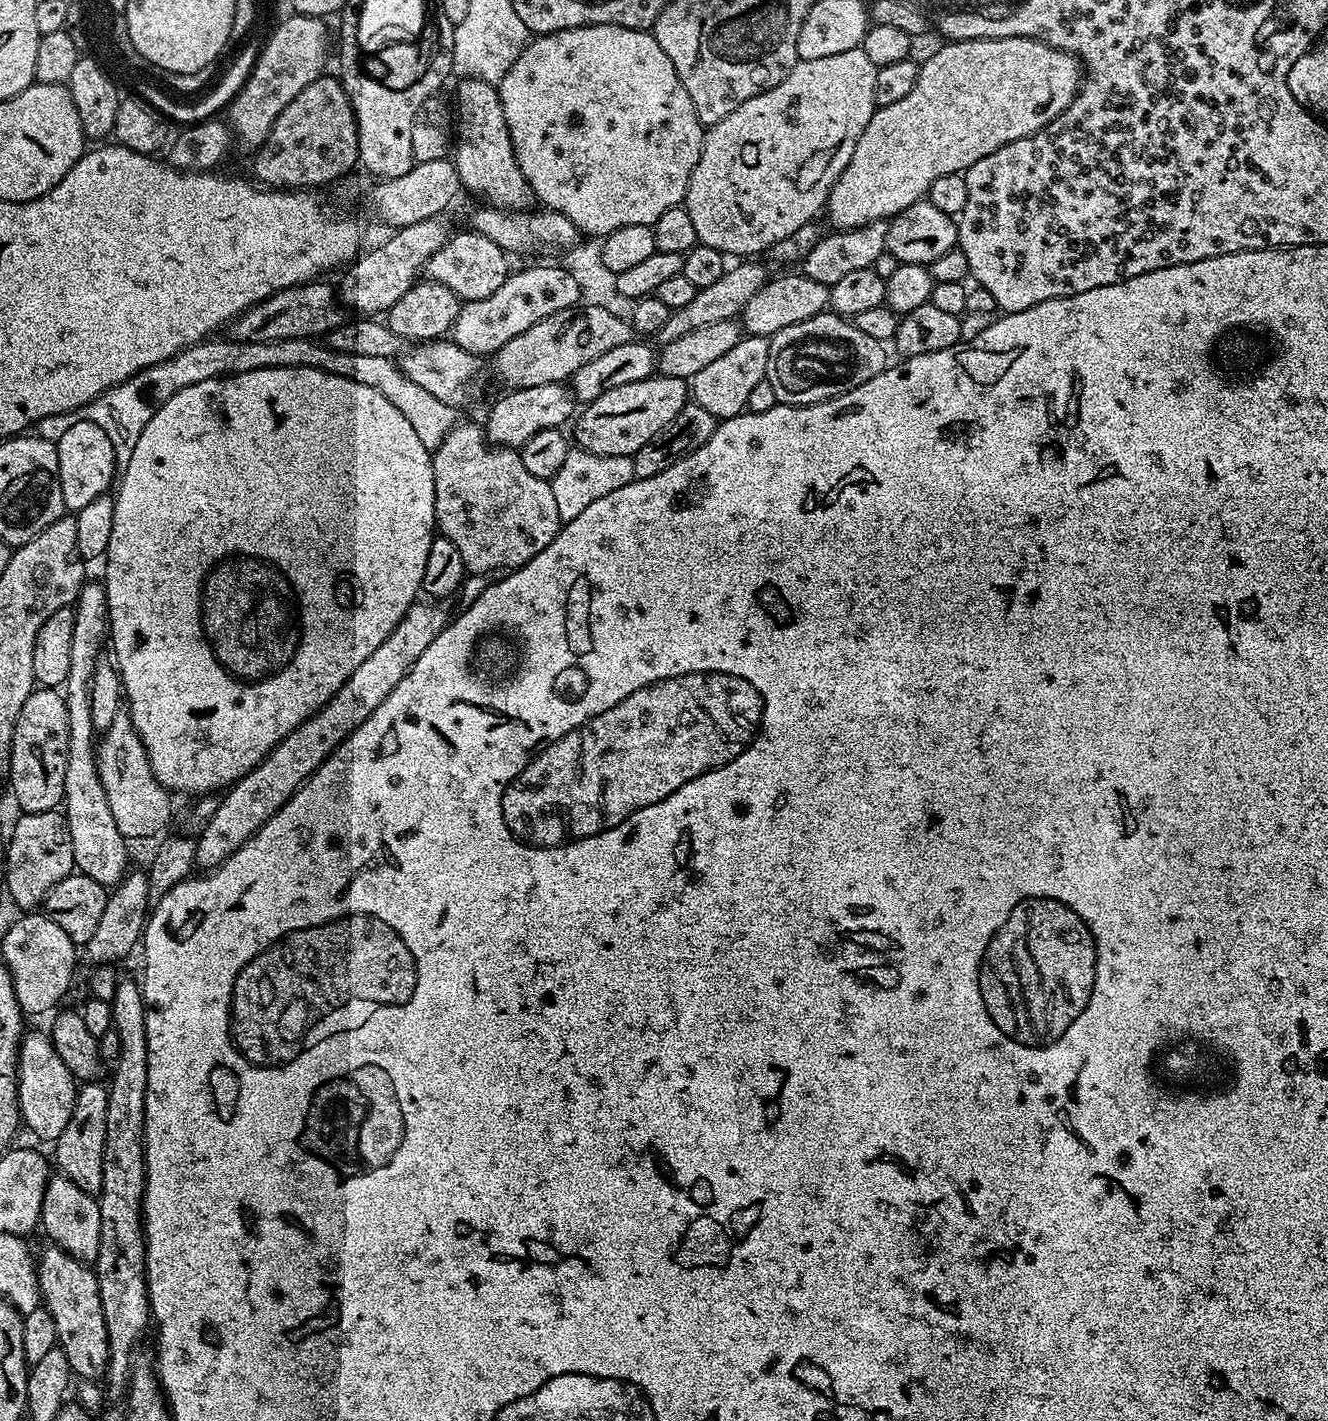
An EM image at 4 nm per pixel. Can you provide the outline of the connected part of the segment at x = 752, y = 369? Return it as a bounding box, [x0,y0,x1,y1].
[690,335,770,421]

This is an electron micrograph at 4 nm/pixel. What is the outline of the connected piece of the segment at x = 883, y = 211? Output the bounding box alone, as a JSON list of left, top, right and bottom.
[826,36,1082,229]

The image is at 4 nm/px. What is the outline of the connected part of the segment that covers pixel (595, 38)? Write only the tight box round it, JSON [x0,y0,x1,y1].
[498,24,706,238]

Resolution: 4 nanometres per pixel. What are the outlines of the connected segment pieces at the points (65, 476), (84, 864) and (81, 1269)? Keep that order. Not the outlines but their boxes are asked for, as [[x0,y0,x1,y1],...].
[[55,418,118,514],[62,580,130,888],[37,1245,109,1379]]

